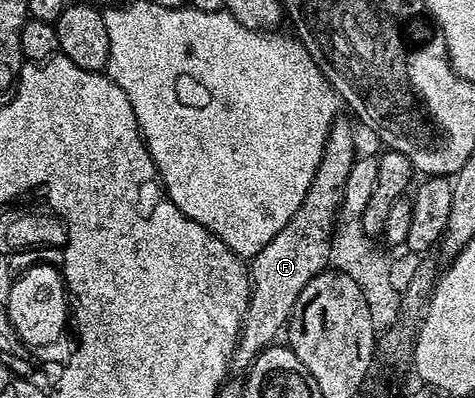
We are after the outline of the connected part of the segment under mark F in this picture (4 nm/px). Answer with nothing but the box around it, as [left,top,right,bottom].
[231,117,358,370]

